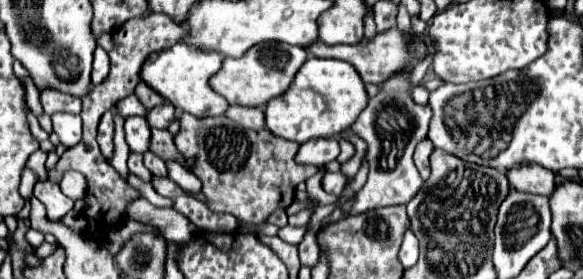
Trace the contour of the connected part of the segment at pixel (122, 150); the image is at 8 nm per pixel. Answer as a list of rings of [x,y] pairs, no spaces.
[[[116,111],[113,113],[114,119],[114,155],[110,161],[111,165],[123,176],[127,178],[129,168],[127,168],[127,161],[130,154],[129,146],[125,140],[124,133],[124,119],[120,117]]]

